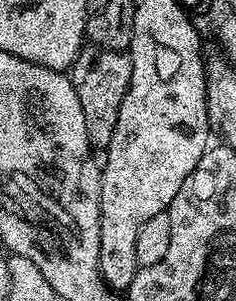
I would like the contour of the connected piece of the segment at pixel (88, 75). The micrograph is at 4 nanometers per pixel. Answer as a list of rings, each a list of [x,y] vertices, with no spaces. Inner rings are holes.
[[[82,47],[71,69],[75,94],[79,94],[79,106],[83,106],[83,118],[87,122],[87,138],[94,149],[108,149],[115,134],[115,122],[119,122],[119,106],[131,86],[131,58],[125,52],[106,48]]]

